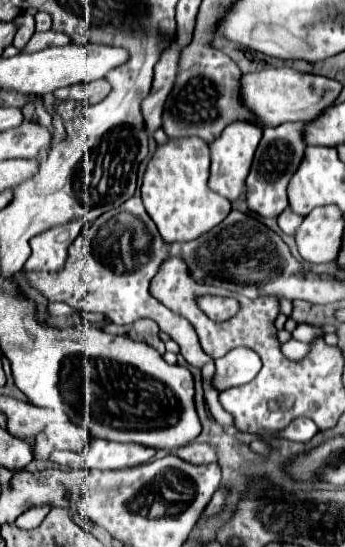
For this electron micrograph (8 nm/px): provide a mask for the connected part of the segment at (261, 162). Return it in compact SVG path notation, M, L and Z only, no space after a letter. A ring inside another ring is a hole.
M291 122L263 130L263 138L255 152L251 172L245 178L245 202L251 212L263 218L277 218L287 208L287 184L297 166L301 164L305 152L305 142L301 136L303 126L305 124L301 122Z

